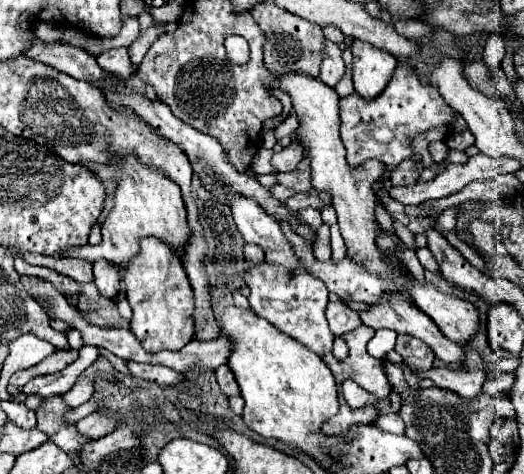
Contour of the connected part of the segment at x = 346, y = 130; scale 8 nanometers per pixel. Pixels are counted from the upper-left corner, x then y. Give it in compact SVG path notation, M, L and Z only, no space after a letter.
M402 60L384 92L374 100L364 100L360 94L350 94L340 100L340 138L346 148L346 162L354 168L370 158L380 160L388 168L396 168L402 160L412 158L412 138L422 132L446 126L452 128L456 112L446 106L434 86L424 84L410 62Z

